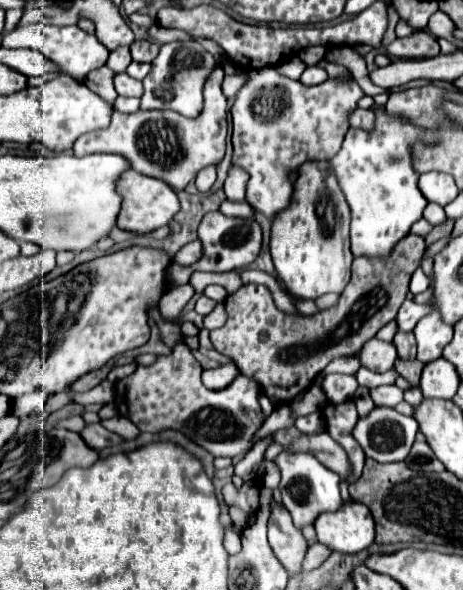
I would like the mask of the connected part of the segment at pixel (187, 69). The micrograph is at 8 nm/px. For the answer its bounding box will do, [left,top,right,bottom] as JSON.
[142,41,222,117]

